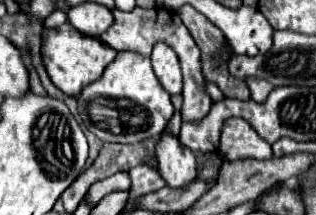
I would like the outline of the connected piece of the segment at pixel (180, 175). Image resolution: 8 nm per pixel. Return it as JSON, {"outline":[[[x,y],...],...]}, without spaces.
{"outline":[[[164,136],[156,146],[158,172],[166,180],[168,188],[186,188],[186,184],[198,178],[196,156],[184,148],[178,138]]]}

